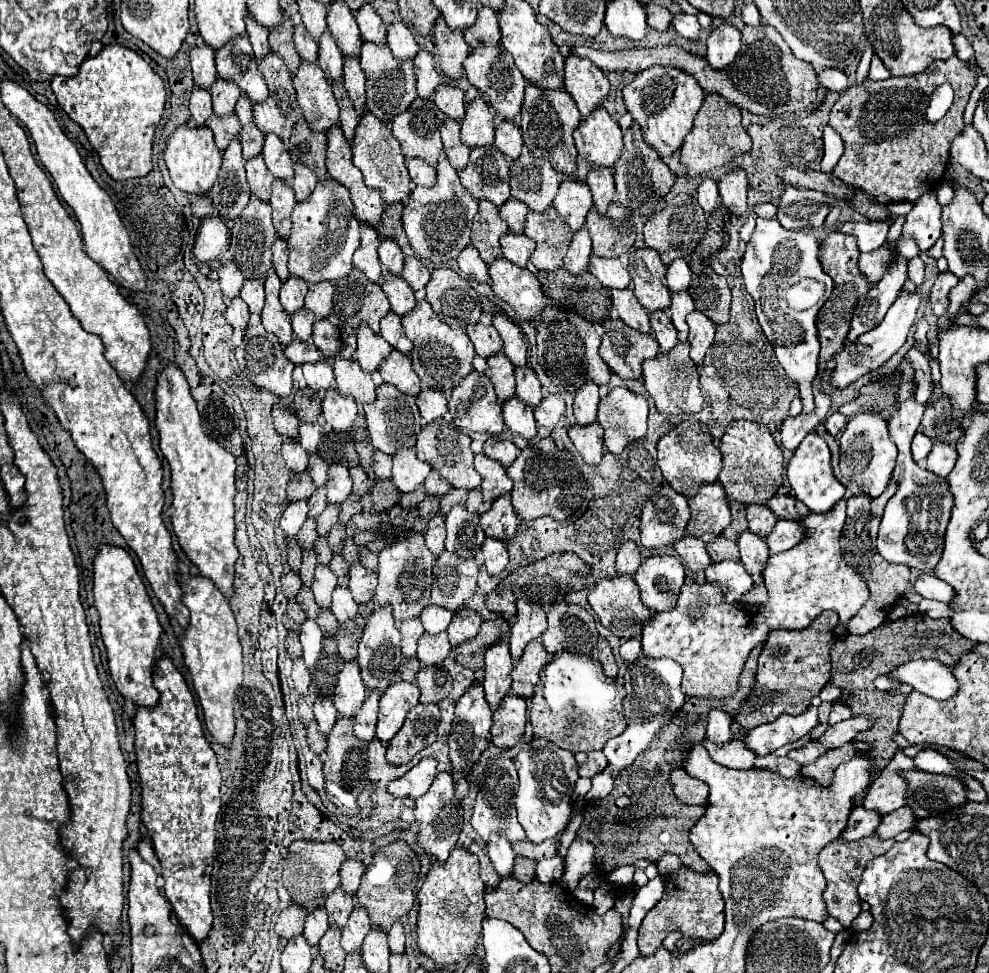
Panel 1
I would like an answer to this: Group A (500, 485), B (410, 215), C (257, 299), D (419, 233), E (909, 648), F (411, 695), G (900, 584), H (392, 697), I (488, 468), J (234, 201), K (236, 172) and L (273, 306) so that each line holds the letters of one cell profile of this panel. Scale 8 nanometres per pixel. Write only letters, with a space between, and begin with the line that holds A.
A I
B D
C
E
F H
G
J K
L

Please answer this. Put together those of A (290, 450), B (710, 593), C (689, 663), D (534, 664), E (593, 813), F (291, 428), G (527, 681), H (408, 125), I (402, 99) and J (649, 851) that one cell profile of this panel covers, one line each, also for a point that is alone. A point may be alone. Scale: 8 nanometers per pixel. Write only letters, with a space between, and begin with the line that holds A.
A
B C
D G
E J
F
H
I

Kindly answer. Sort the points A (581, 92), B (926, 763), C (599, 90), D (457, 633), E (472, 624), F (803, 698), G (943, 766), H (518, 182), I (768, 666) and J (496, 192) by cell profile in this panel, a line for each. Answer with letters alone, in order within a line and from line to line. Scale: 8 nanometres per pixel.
A C
B G
D E
F I
H
J

